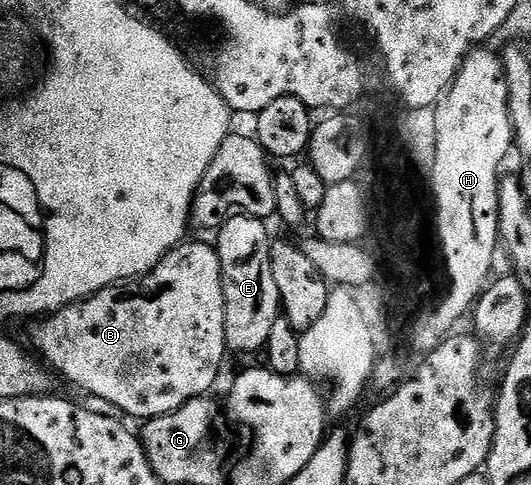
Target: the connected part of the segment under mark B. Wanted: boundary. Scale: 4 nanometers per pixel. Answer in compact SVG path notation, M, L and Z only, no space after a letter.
M190 241L177 245L151 273L135 281L114 285L111 289L106 289L94 297L88 297L85 301L75 301L73 305L68 305L51 314L47 319L41 320L37 324L41 325L36 329L36 349L44 356L43 364L53 374L54 372L61 373L70 384L77 385L82 392L89 393L90 396L97 397L98 400L105 401L106 404L113 405L116 409L121 409L128 417L140 417L139 419L161 417L178 411L188 401L203 398L207 394L204 392L215 383L216 376L219 375L220 368L224 365L224 357L226 358L226 307L224 306L220 256L211 244L203 245L200 241Z

